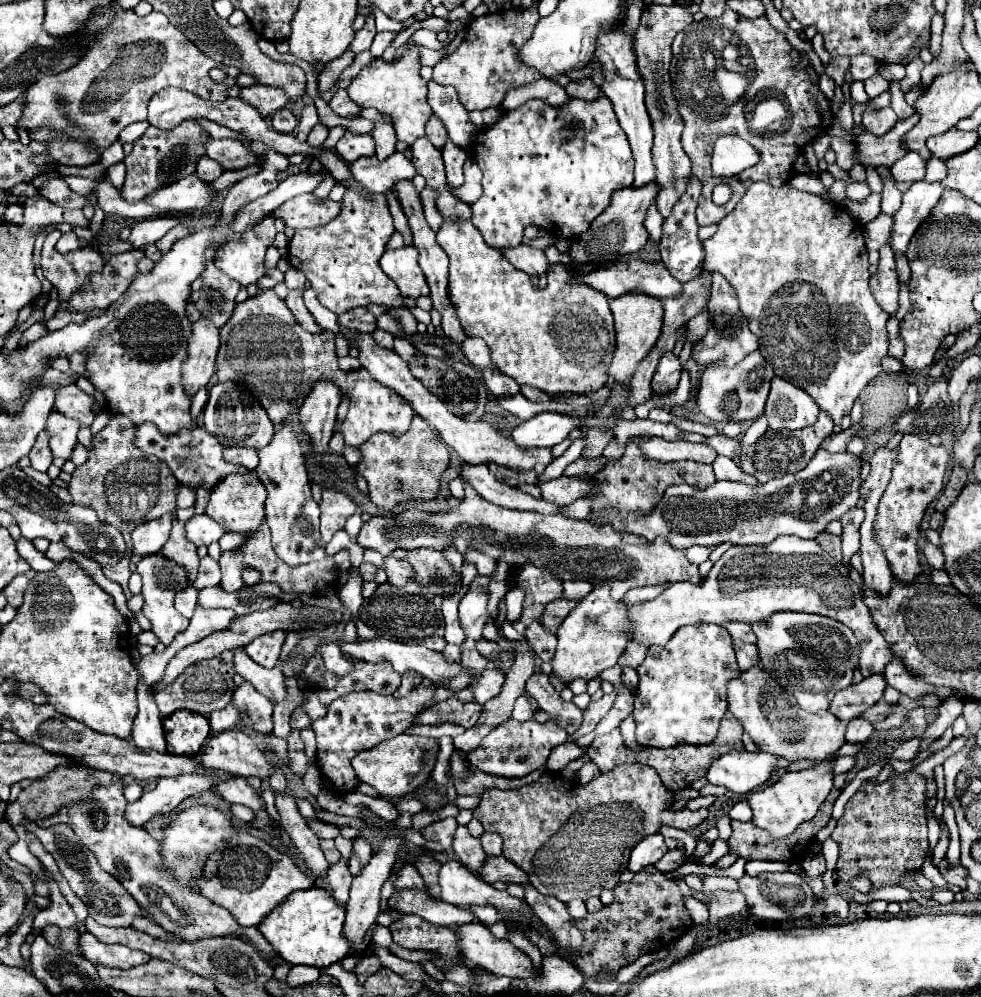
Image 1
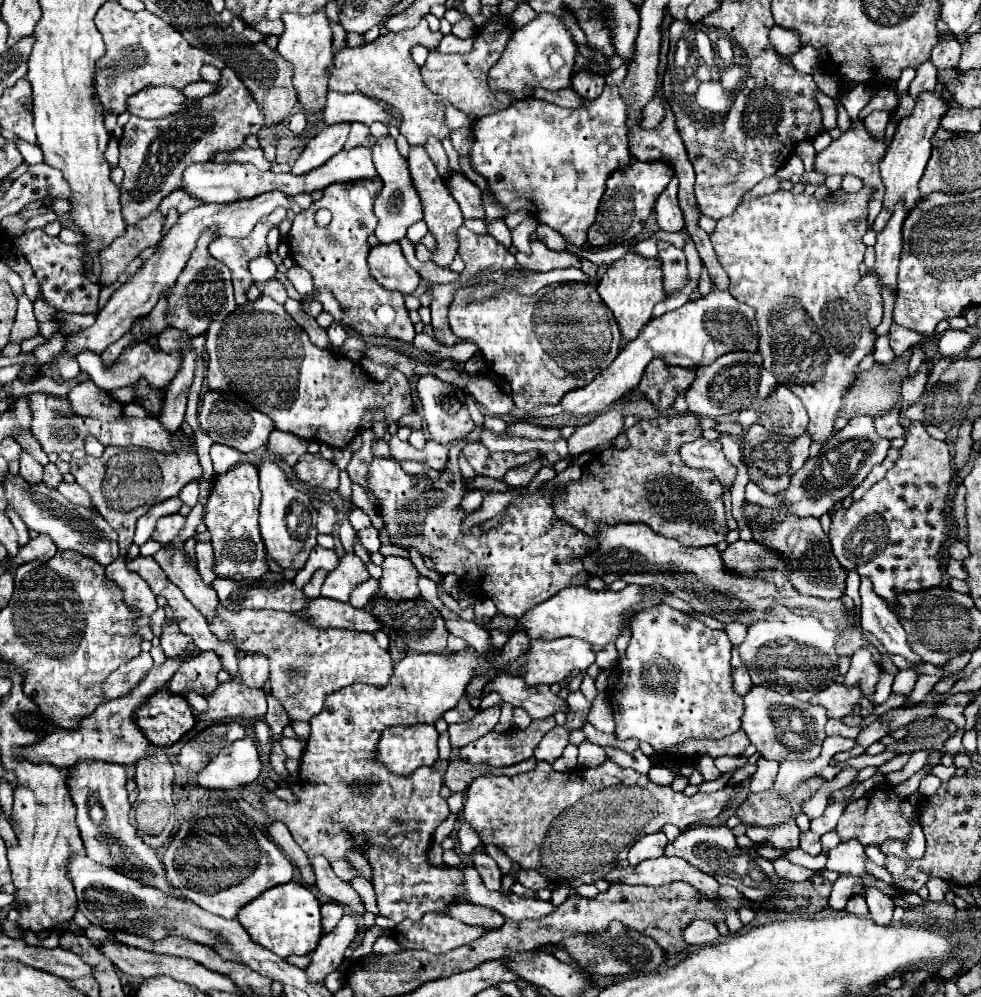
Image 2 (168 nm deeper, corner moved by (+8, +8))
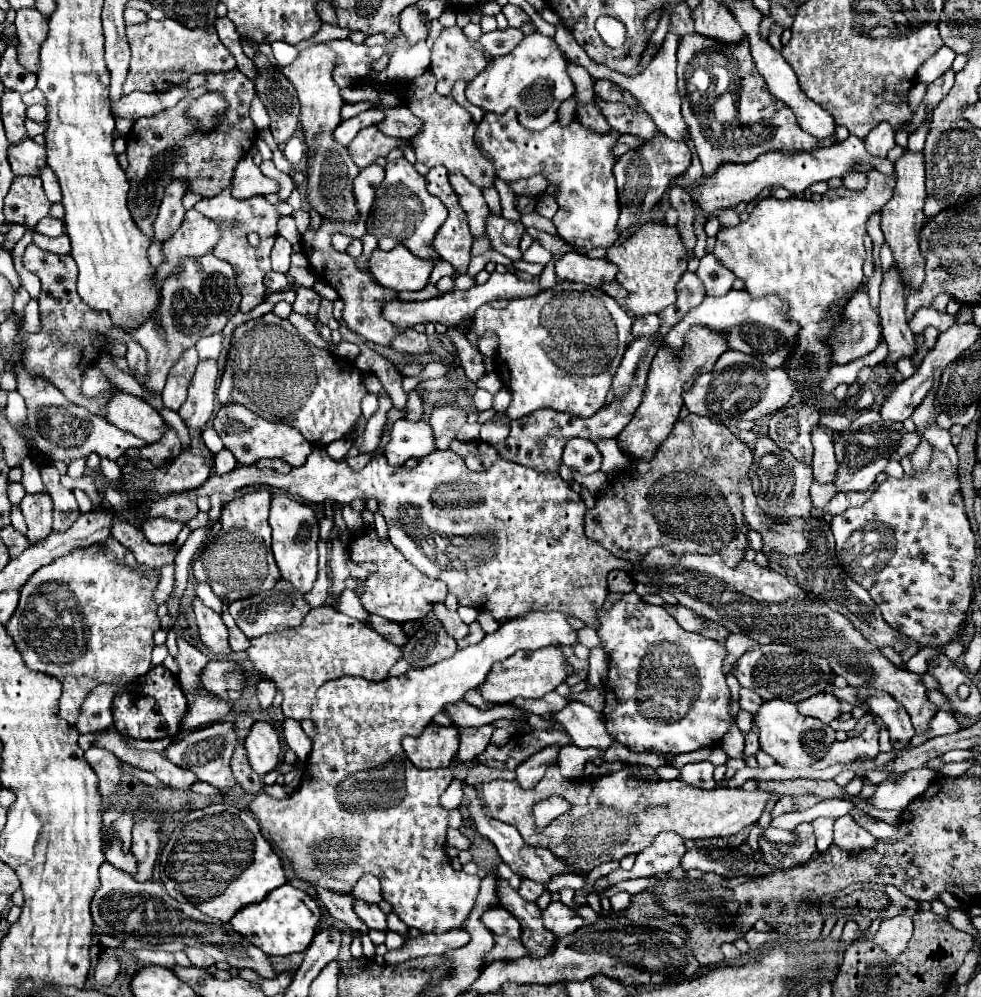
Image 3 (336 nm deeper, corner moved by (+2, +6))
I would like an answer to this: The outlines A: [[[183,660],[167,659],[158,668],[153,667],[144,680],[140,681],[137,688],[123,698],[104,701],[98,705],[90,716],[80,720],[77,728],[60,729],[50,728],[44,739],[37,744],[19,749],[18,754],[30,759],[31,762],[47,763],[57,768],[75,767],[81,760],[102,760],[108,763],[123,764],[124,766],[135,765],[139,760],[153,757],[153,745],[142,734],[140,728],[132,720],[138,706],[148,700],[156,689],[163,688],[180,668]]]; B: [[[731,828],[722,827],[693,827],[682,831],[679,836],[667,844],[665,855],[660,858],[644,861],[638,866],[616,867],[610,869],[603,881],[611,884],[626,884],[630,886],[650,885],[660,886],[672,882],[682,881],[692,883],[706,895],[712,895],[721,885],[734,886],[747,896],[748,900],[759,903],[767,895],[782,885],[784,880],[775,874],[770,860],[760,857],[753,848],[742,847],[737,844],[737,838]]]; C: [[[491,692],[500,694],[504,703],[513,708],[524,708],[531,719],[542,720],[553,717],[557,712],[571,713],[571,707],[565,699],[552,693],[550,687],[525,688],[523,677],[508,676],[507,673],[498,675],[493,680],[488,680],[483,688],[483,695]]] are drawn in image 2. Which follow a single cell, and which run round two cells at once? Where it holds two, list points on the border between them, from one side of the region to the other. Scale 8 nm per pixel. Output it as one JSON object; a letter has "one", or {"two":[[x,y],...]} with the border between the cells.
{"A":"one","B":{"two":[[665,855],[685,859],[701,871],[711,875],[721,884]]},"C":"one"}

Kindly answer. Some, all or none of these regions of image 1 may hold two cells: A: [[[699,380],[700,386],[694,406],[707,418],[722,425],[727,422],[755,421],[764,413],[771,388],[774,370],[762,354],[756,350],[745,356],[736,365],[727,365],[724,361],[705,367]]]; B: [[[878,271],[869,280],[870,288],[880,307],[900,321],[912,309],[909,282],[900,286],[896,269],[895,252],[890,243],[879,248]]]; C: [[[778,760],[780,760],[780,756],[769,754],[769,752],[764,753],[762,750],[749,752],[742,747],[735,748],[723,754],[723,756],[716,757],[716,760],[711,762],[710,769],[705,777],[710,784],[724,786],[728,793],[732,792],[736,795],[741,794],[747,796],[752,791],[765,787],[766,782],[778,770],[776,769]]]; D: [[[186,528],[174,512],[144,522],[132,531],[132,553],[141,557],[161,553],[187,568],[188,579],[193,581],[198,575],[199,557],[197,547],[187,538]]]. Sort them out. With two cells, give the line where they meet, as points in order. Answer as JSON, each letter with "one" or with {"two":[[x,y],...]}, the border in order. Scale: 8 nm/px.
{"A":"one","B":{"two":[[900,286],[897,291],[898,307],[894,314]]},"C":"one","D":{"two":[[175,517],[172,519],[169,535],[159,550],[160,552]]}}

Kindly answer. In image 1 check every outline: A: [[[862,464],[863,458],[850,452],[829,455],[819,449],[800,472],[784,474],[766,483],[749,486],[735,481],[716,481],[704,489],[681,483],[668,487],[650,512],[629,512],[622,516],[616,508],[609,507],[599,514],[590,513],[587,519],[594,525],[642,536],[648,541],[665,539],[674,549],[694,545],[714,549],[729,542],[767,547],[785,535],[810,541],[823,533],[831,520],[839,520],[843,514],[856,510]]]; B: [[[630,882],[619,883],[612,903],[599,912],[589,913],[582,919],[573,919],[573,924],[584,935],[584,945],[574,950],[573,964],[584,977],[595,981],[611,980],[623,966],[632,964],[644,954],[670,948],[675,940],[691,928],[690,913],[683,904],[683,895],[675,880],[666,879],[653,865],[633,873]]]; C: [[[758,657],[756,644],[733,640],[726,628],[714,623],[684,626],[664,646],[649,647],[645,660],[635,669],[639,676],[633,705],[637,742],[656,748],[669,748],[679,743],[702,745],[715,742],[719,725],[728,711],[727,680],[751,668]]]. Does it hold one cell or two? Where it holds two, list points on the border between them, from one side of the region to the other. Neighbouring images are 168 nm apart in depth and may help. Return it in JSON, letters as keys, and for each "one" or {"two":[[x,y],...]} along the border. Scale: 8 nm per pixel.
{"A":"one","B":"one","C":{"two":[[733,640],[731,642],[732,651],[736,658],[737,666],[741,670]]}}

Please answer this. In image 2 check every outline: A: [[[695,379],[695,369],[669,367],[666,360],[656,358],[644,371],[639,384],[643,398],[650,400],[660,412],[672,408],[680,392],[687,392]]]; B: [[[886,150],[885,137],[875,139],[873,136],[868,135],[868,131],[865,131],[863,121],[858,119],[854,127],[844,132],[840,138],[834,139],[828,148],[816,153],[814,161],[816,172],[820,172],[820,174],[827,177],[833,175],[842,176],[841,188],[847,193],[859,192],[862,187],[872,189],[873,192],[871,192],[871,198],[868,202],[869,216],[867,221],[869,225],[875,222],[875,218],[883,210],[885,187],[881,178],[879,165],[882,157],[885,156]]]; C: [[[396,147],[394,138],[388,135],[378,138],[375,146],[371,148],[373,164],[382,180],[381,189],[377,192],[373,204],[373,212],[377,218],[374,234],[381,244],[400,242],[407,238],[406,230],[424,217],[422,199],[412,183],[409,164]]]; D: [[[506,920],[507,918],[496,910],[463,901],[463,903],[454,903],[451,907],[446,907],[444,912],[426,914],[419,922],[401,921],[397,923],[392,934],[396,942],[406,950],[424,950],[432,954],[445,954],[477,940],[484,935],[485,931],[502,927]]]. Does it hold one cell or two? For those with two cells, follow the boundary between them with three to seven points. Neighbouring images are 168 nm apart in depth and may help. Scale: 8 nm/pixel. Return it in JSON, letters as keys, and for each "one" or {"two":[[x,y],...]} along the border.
{"A":"one","B":{"two":[[842,177],[846,173],[851,173],[864,186]]},"C":"one","D":{"two":[[443,912],[466,923],[479,925],[485,930]]}}

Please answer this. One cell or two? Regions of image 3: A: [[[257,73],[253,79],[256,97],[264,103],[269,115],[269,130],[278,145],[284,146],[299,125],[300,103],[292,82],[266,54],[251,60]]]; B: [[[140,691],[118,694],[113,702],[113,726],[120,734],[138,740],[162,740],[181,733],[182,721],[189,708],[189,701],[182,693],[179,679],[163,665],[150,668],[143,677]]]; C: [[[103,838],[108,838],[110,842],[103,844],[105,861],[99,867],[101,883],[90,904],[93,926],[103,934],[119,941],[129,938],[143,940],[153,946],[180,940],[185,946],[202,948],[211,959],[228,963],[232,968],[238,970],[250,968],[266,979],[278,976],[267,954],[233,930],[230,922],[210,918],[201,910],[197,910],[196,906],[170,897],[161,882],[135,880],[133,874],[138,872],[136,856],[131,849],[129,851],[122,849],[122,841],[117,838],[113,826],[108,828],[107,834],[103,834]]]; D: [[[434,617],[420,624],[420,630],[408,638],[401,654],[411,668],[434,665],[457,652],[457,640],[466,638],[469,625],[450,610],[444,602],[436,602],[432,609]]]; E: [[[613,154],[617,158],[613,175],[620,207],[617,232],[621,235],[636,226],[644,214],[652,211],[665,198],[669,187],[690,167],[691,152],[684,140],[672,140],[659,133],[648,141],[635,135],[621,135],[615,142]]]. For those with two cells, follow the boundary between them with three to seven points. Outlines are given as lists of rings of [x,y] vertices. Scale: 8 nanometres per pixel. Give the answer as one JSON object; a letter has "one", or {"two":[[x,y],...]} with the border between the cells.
{"A":"one","B":"one","C":{"two":[[105,861],[119,868],[132,875]]},"D":{"two":[[434,617],[440,622],[445,631],[456,640]]},"E":{"two":[[645,141],[637,148],[624,152],[617,159]]}}

